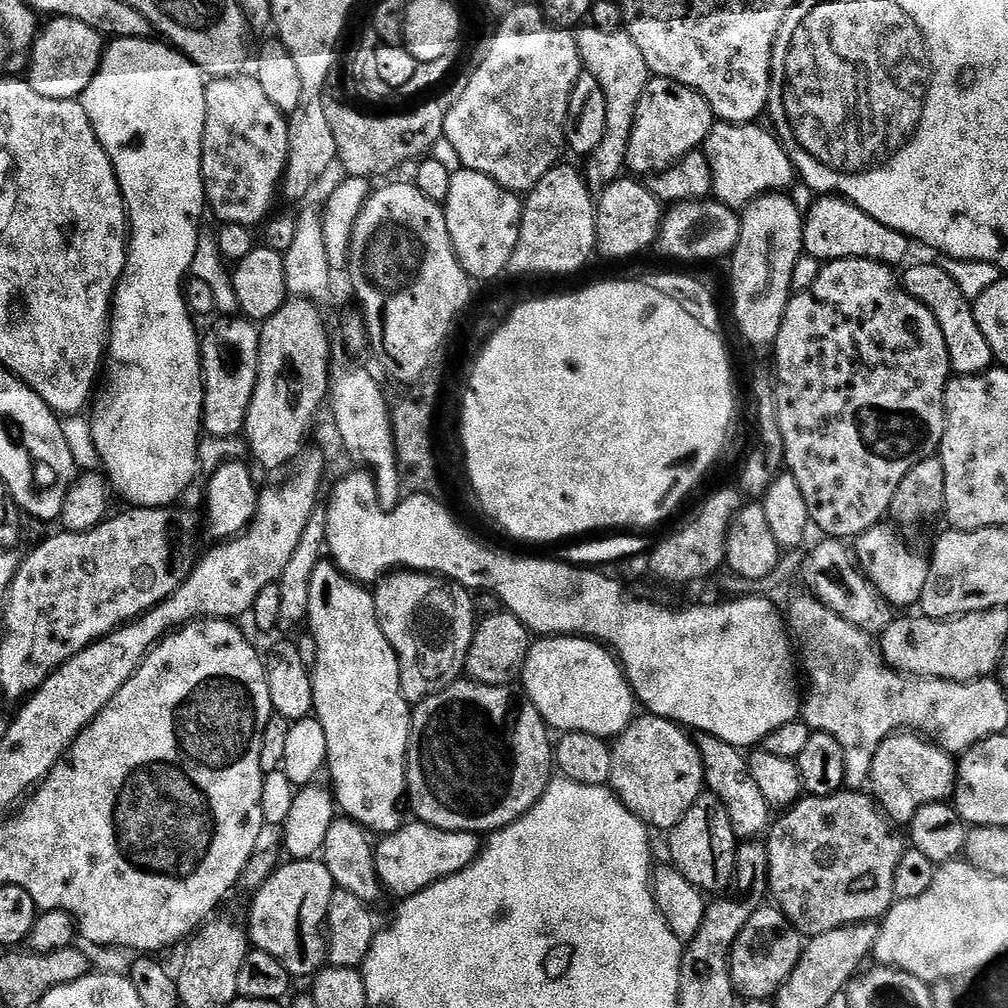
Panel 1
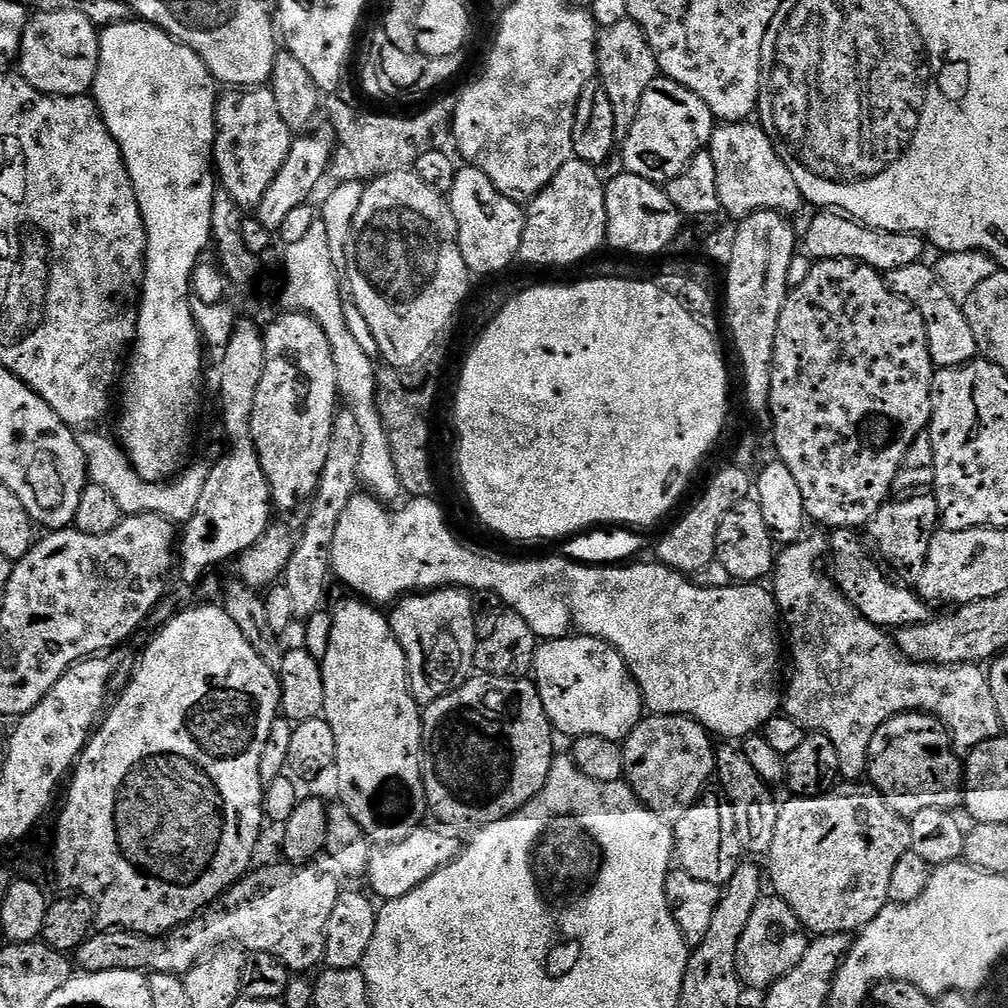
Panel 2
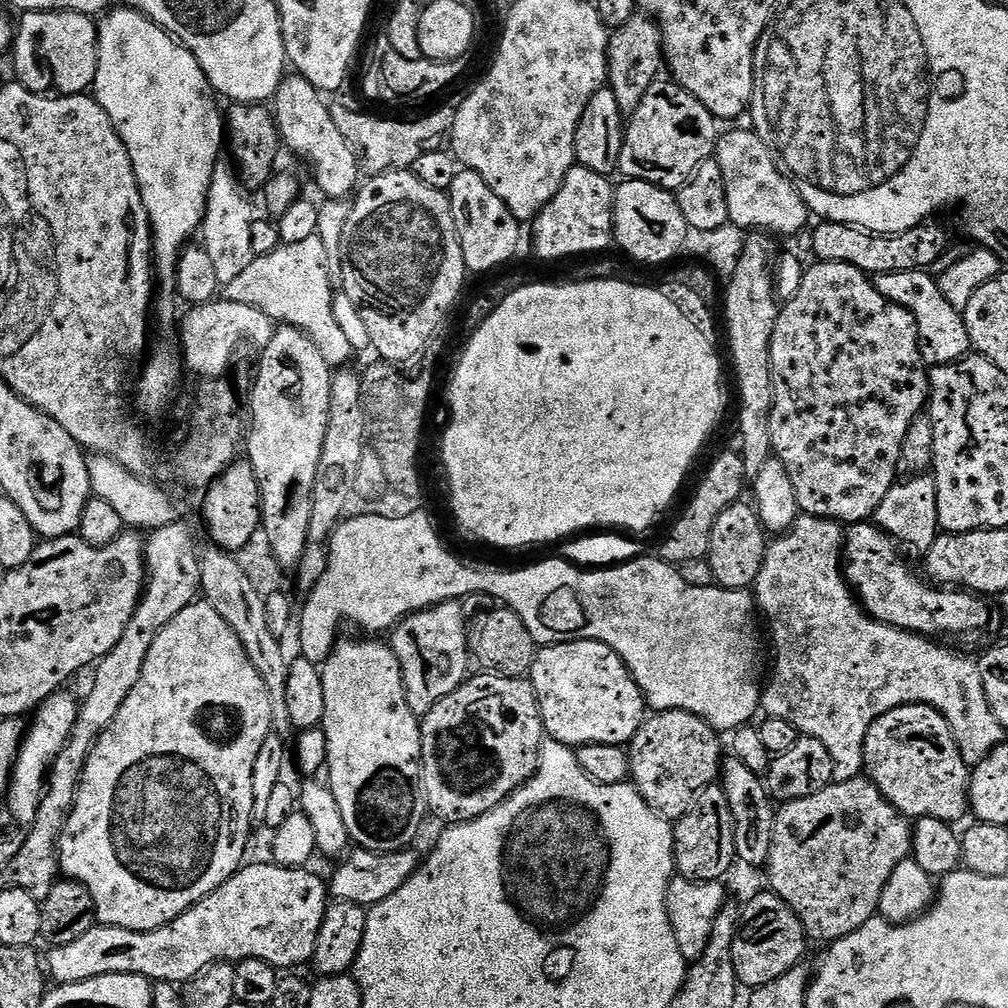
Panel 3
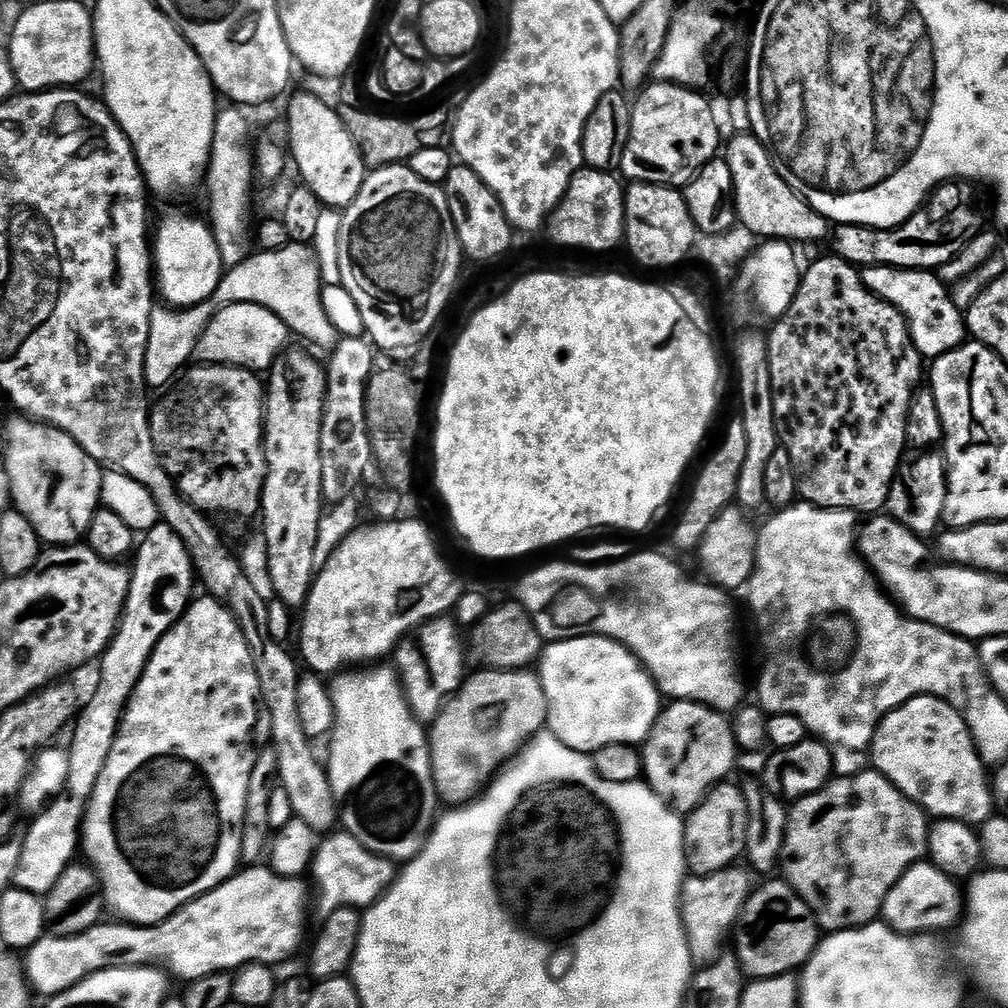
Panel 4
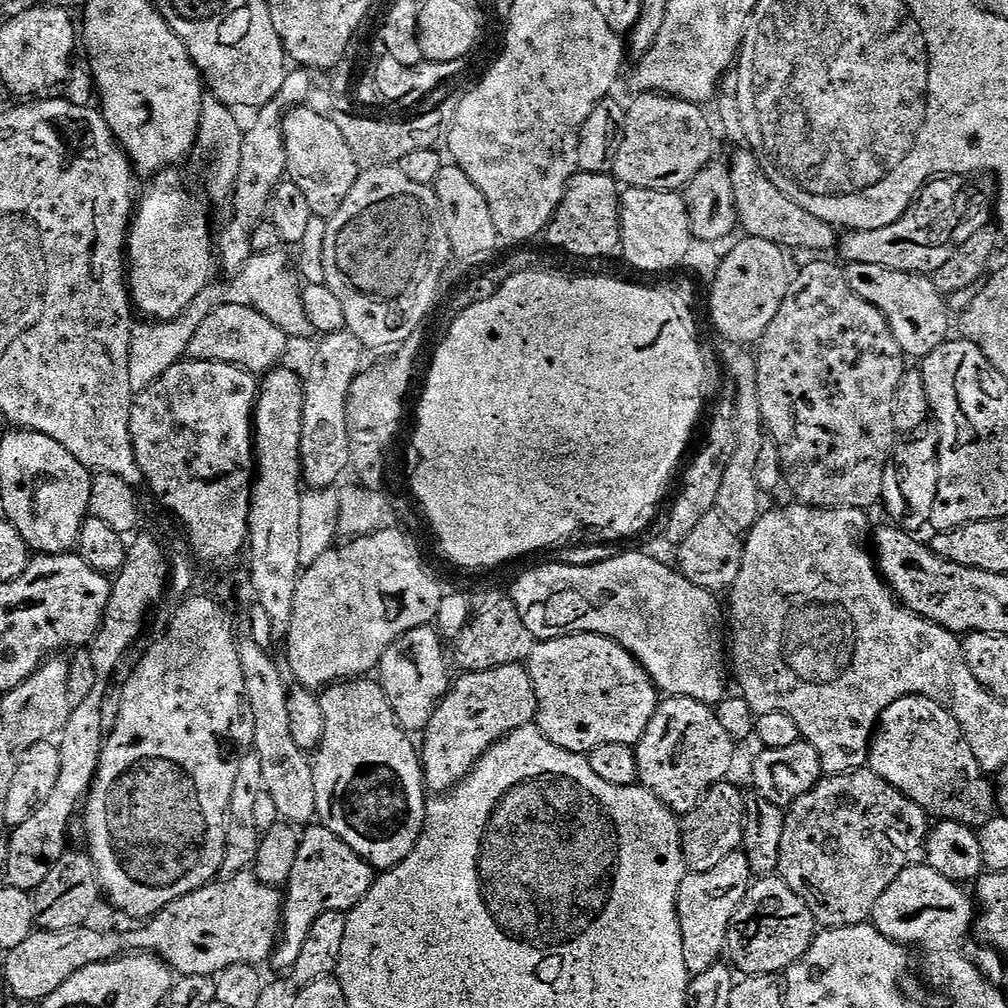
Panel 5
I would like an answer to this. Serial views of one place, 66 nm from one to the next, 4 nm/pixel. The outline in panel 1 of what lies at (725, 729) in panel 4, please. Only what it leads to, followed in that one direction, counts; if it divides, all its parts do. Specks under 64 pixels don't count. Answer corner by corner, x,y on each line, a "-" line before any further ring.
641,719
619,745
615,775
618,777
618,786
638,811
645,812
661,826
680,825
690,814
694,802
707,789
705,761
696,729
676,724
673,720

